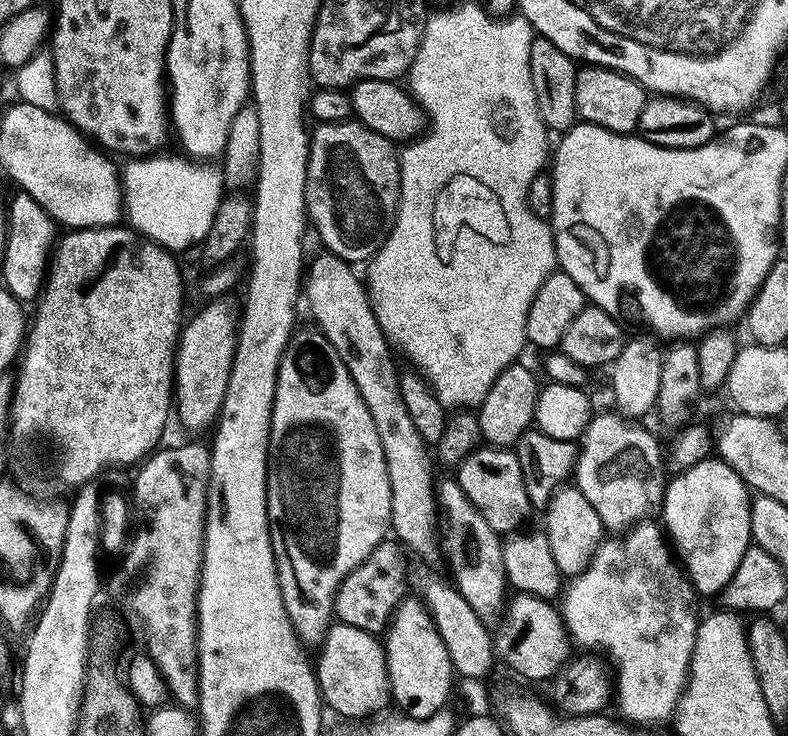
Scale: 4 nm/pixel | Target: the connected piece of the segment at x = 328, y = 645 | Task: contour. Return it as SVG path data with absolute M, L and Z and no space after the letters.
M333 623L318 652L320 657L314 660L314 671L320 695L327 707L329 704L338 715L349 716L352 720L359 716L372 718L385 711L384 703L389 703L391 697L388 663L384 657L384 645L373 633L358 630L358 626Z

